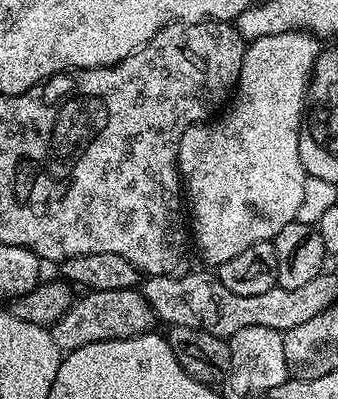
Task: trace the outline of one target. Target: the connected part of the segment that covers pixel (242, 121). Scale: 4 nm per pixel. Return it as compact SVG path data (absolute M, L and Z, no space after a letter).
M309 31L274 34L250 41L243 50L239 83L233 89L229 107L214 122L195 124L189 130L185 130L185 134L181 134L181 142L179 143L179 178L182 191L185 193L186 203L189 205L189 224L193 229L193 244L197 249L198 255L200 252L212 266L229 262L229 258L234 258L237 254L241 254L241 250L249 250L249 246L253 246L257 242L274 241L275 236L281 229L289 226L296 220L295 215L297 214L297 209L301 207L301 197L305 195L305 182L308 177L299 153L299 134L307 107L307 89L311 87L315 65L321 55L321 47L319 48L318 42L320 43Z

